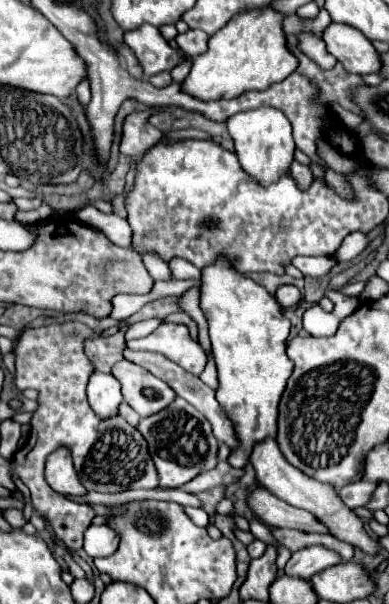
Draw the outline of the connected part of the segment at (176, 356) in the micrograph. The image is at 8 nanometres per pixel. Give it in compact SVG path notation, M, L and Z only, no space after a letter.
M159 325L145 341L137 341L135 349L139 351L159 351L173 363L177 363L181 369L201 375L203 367L207 363L207 355L201 349L199 341L189 335L189 329L185 325Z

